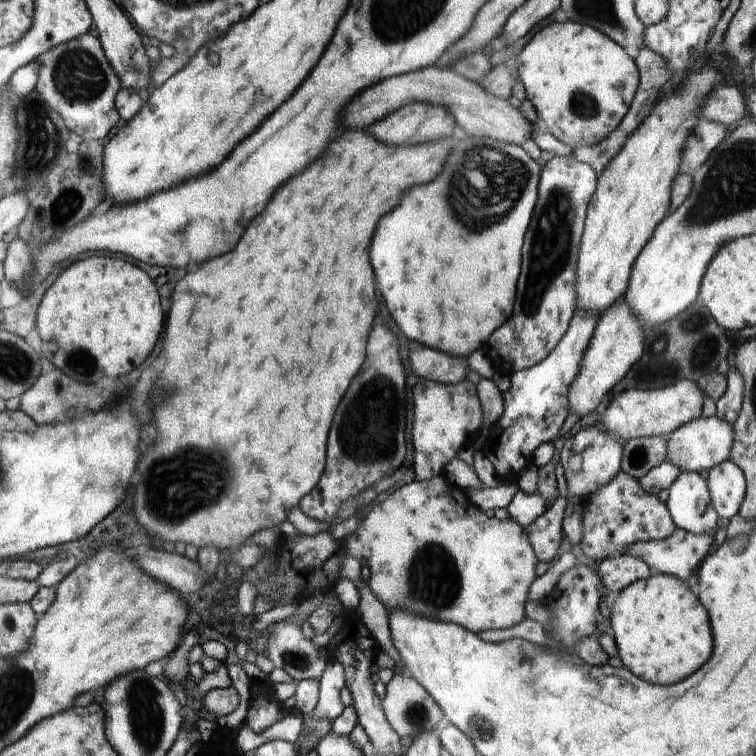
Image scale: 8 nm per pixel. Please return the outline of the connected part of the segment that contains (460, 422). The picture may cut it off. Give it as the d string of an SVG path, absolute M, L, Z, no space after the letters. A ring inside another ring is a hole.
M422 380L422 384L417 384L411 393L414 396L414 462L412 464L416 479L426 481L444 475L444 468L465 447L468 437L466 425L479 426L477 423L479 414L475 413L474 408L479 408L481 405L476 396L476 386L468 380L454 385Z

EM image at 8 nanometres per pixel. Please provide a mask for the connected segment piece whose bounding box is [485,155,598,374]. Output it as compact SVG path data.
M555 155L541 170L537 202L524 236L521 272L516 284L513 314L485 345L495 370L514 374L539 364L568 331L575 316L575 269L581 235L590 200L597 188L597 175L574 156Z

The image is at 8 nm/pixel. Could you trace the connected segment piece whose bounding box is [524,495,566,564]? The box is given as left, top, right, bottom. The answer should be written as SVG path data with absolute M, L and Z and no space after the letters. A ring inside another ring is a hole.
M558 495L556 501L535 522L524 528L539 562L552 564L560 555L559 547L564 538L561 523L565 505L564 498Z

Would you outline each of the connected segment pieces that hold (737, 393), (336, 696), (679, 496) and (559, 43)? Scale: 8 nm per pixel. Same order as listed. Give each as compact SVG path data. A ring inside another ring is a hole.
M723 367L723 370L727 376L727 392L716 402L716 416L733 425L743 404L743 379L736 368Z
M339 663L327 664L319 680L319 698L316 709L310 714L320 719L338 719L344 712L340 692L346 687L342 666Z
M682 472L679 478L669 487L670 497L665 503L670 512L673 524L694 535L712 533L721 520L712 505L707 480L699 473Z
M573 21L542 28L512 60L539 121L573 150L598 145L616 130L639 88L634 58L600 30Z

